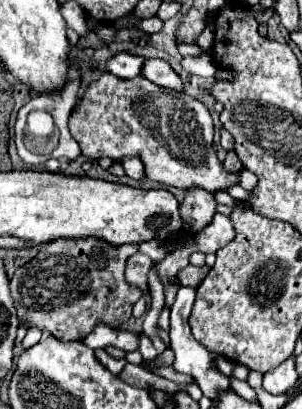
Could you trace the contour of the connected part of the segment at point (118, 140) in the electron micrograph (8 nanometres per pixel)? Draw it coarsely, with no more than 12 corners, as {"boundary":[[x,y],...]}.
{"boundary":[[141,75],[89,85],[69,117],[85,157],[227,191],[199,99]]}

